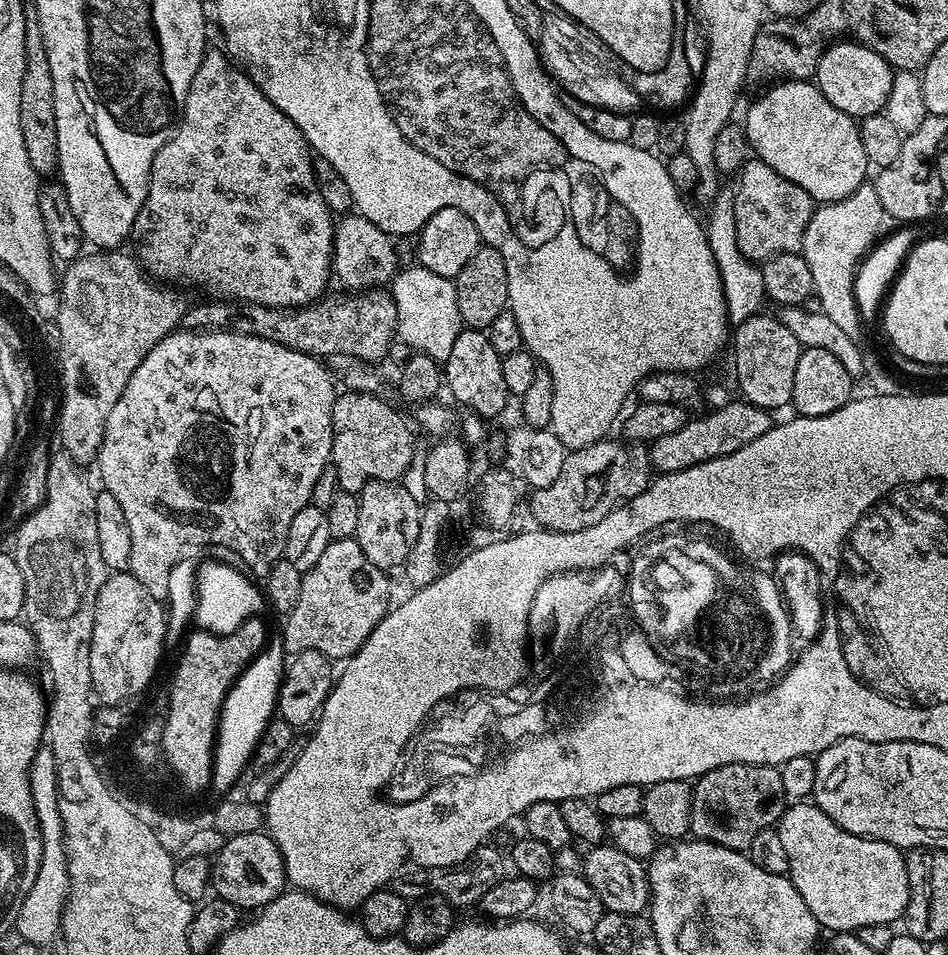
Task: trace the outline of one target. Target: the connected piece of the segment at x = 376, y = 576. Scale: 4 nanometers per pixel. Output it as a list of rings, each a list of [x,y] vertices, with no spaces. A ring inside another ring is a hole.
[[[354,538],[333,540],[322,558],[302,575],[302,595],[298,606],[287,613],[282,629],[284,651],[288,654],[318,650],[333,662],[347,661],[370,638],[372,631],[388,615],[388,580],[385,569],[374,566]]]

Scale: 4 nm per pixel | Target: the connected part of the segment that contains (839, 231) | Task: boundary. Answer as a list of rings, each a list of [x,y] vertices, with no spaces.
[[[865,182],[846,198],[820,204],[806,226],[802,255],[814,278],[814,294],[818,302],[822,302],[822,312],[827,318],[856,341],[861,339],[860,326],[862,327],[854,294],[856,270],[861,260],[868,255],[869,249],[877,243],[883,220],[886,220],[886,213],[876,189],[871,183]]]

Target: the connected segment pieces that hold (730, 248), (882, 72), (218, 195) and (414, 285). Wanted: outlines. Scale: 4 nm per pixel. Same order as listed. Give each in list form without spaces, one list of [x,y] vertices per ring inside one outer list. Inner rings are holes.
[[[717,193],[709,208],[711,208],[710,214],[708,220],[706,219],[707,240],[710,242],[715,264],[719,266],[723,296],[726,298],[728,321],[735,326],[744,322],[746,318],[757,315],[763,309],[761,306],[766,302],[764,271],[757,263],[747,261],[737,248],[731,193]]]
[[[833,42],[818,62],[814,83],[826,99],[838,106],[838,110],[853,118],[863,118],[883,113],[893,75],[892,65],[865,44]]]
[[[205,51],[202,62],[198,66],[198,70],[194,74],[194,82],[190,82],[190,94],[184,103],[184,111],[180,117],[180,122],[173,136],[166,142],[166,146],[162,146],[162,150],[158,150],[158,154],[152,163],[150,170],[150,178],[148,179],[148,193],[146,194],[146,202],[142,206],[142,210],[138,210],[138,218],[132,227],[131,239],[136,240],[136,244],[140,247],[138,251],[138,259],[145,269],[157,281],[160,282],[180,282],[176,280],[189,280],[192,284],[197,284],[200,288],[205,288],[212,298],[227,298],[233,302],[243,302],[244,304],[261,304],[262,306],[270,306],[271,308],[307,308],[308,305],[317,303],[325,295],[324,292],[328,288],[328,279],[333,279],[334,273],[332,270],[332,237],[334,235],[334,213],[327,208],[326,202],[322,200],[322,195],[319,193],[318,182],[315,178],[314,153],[308,146],[308,140],[302,134],[302,130],[298,130],[296,123],[291,120],[286,114],[282,114],[282,110],[278,110],[278,106],[274,106],[274,102],[270,102],[270,98],[266,98],[266,94],[262,94],[262,90],[248,76],[247,72],[241,70],[223,51],[212,52]]]
[[[419,266],[401,267],[390,281],[396,303],[396,335],[413,353],[421,352],[441,362],[450,358],[454,338],[462,330],[455,286],[449,277]]]

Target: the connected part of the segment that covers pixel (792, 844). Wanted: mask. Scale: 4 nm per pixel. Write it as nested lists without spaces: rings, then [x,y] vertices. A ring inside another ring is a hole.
[[[812,802],[785,807],[778,821],[780,848],[788,859],[786,875],[810,906],[810,914],[829,933],[855,934],[862,926],[895,925],[910,898],[906,856],[881,840],[850,834]]]

